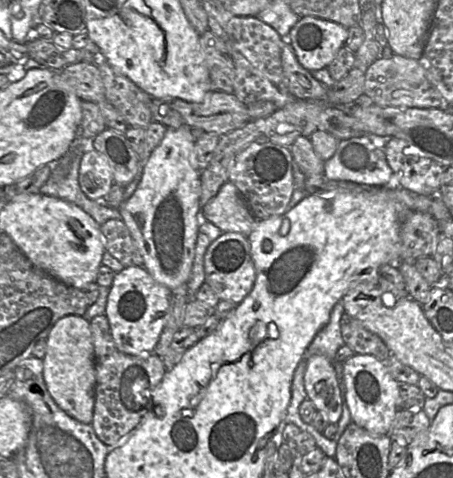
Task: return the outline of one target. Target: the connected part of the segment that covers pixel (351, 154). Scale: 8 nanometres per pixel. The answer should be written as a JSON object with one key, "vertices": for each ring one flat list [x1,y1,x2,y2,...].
{"vertices":[[369,136,340,140,333,156,324,161,323,174,330,180,350,181,373,187,394,183,384,145,373,143]]}

